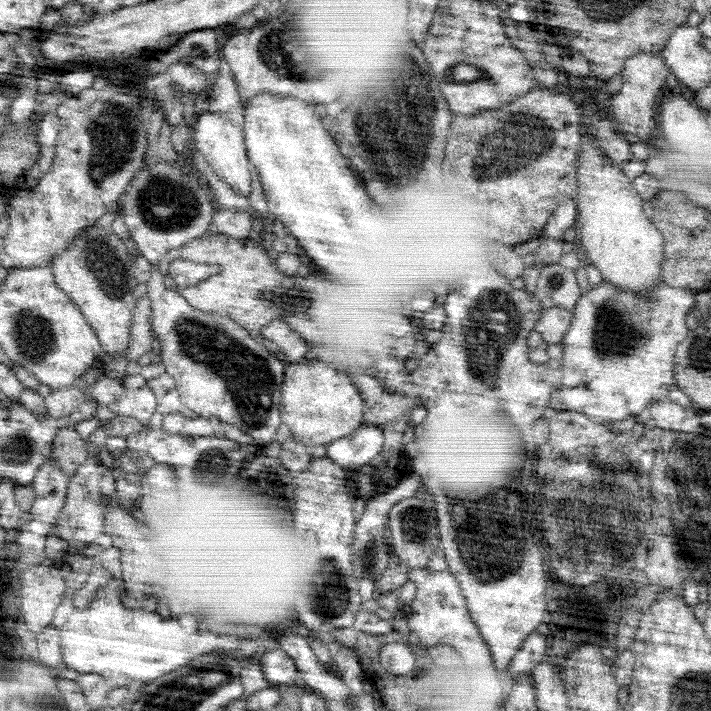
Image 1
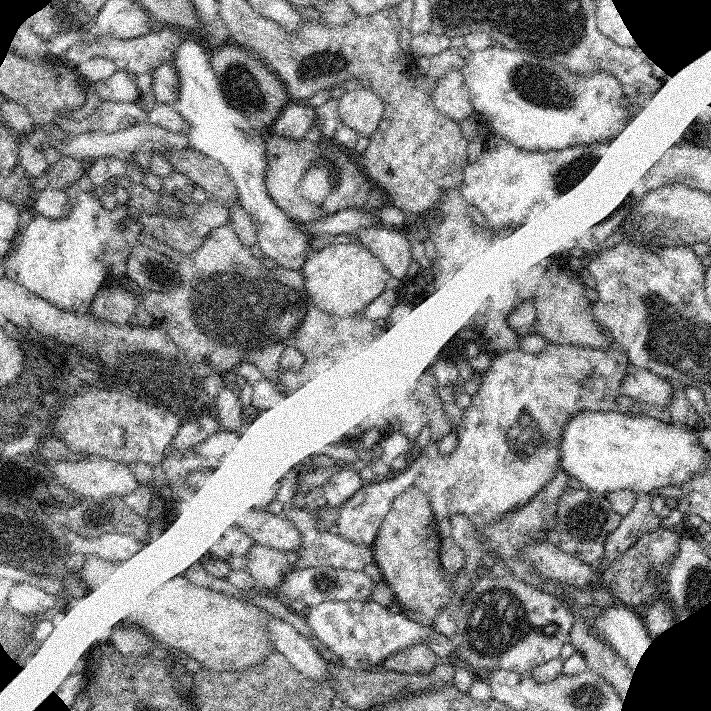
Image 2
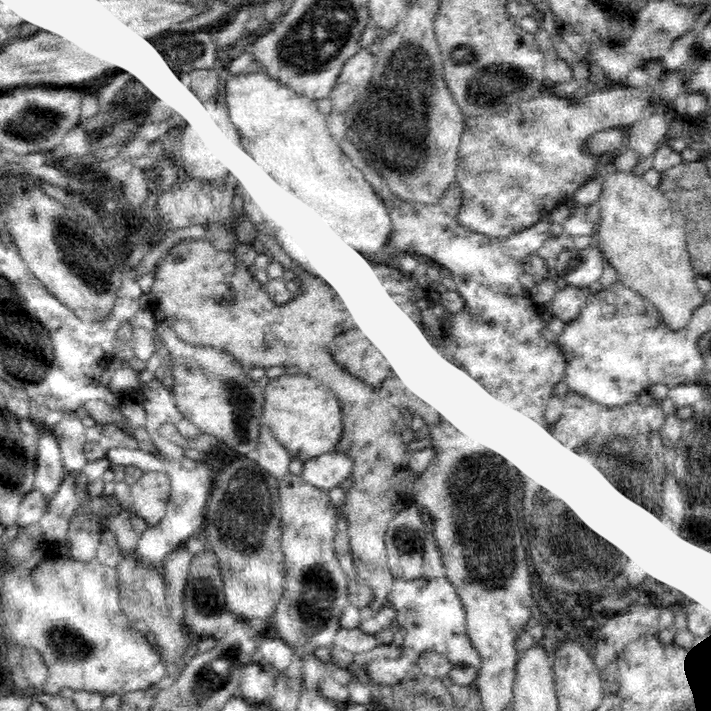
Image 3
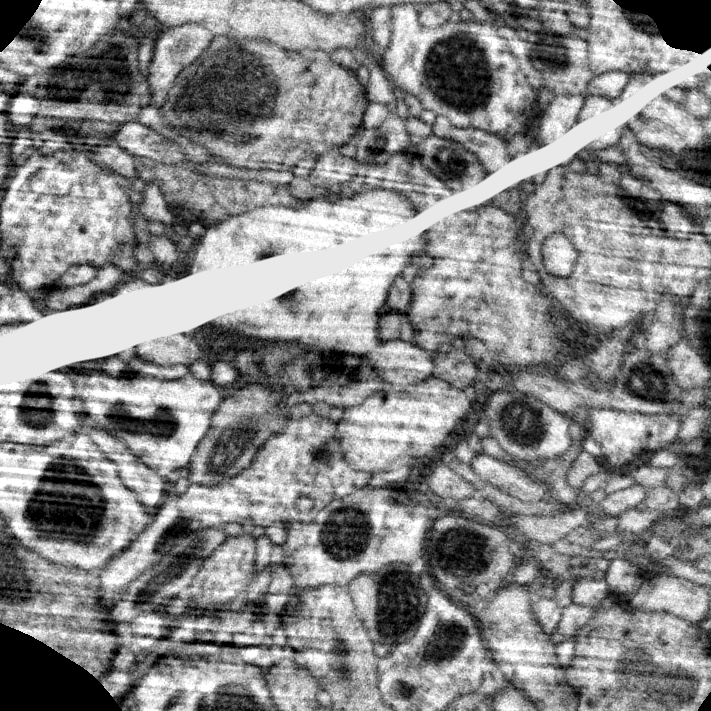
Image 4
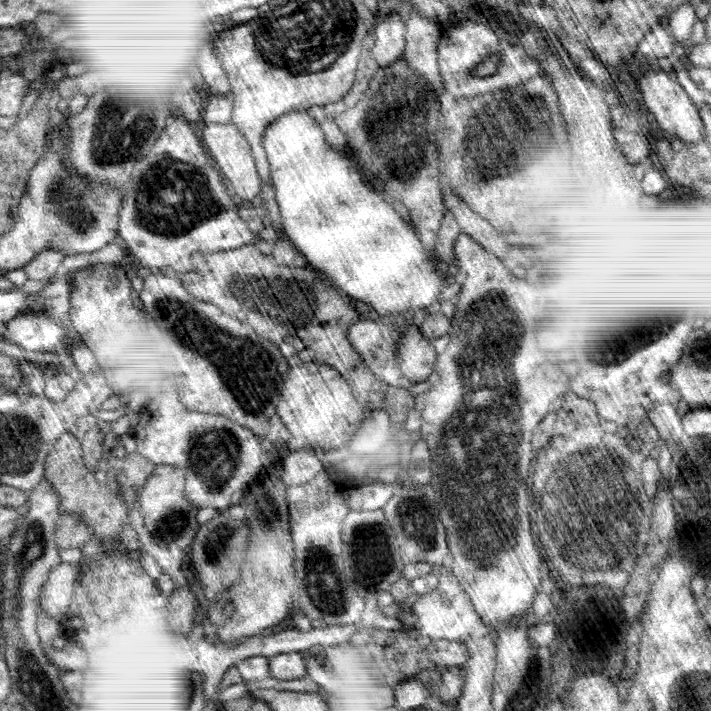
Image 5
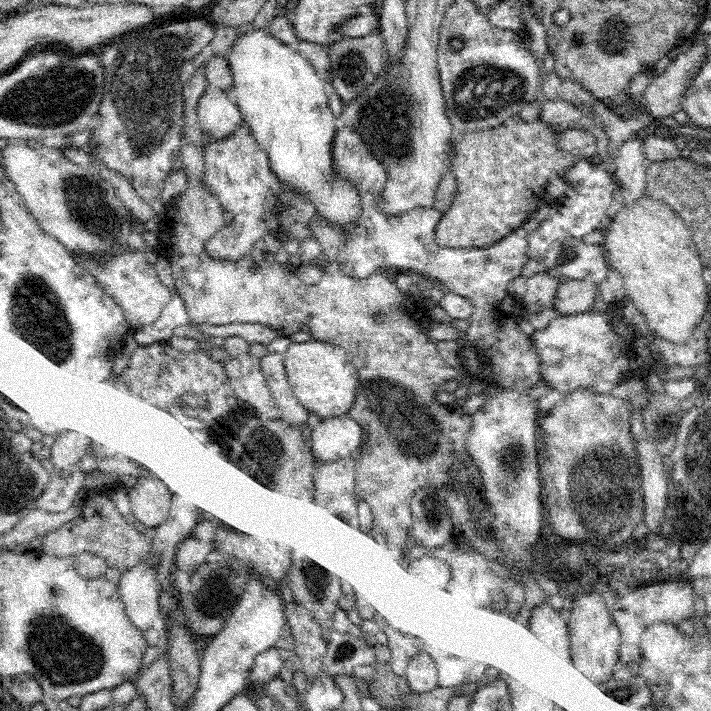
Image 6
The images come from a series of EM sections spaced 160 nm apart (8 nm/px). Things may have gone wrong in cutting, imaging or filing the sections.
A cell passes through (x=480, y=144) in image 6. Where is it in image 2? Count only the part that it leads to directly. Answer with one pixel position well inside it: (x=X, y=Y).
(x=406, y=549)

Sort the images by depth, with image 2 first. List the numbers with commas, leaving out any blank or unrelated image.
2, 6, 3, 1, 5, 4

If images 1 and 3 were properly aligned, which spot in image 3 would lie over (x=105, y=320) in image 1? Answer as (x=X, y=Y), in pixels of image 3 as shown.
(x=96, y=330)

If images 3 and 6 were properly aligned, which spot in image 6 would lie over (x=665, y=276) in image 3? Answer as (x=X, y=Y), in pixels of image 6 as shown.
(x=665, y=265)

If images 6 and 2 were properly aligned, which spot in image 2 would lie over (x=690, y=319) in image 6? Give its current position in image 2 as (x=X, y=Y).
(x=173, y=621)

